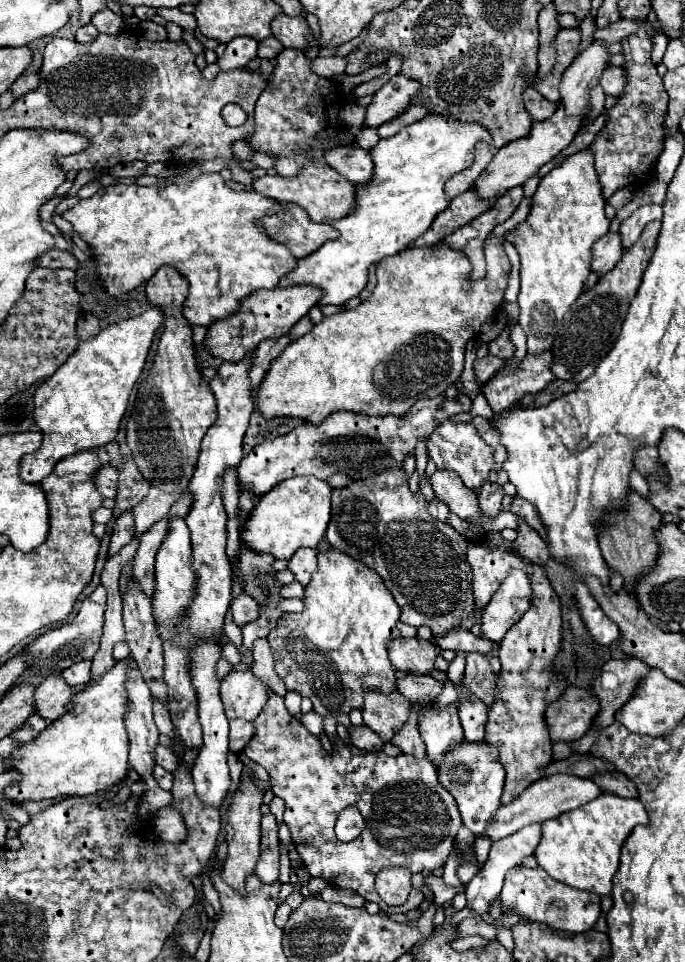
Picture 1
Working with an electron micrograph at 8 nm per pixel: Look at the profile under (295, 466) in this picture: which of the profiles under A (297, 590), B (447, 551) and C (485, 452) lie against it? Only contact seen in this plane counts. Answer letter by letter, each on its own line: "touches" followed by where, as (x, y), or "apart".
A: apart
B: touches (376, 472)
C: touches (437, 426)

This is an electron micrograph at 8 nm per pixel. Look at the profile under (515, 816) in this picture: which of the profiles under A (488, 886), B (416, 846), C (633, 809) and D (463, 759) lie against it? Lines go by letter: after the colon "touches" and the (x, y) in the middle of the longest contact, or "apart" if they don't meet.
A: touches (516, 832)
B: apart
C: touches (573, 809)
D: touches (491, 819)

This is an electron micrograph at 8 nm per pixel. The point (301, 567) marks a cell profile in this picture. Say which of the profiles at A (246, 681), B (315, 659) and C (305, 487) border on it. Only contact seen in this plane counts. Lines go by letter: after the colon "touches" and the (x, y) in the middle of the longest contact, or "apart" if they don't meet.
A: apart
B: touches (315, 570)
C: touches (299, 549)

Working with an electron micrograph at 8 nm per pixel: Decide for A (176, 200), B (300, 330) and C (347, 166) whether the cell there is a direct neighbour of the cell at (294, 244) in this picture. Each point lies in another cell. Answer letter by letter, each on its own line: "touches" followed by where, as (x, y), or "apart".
A: touches (270, 237)
B: apart
C: apart

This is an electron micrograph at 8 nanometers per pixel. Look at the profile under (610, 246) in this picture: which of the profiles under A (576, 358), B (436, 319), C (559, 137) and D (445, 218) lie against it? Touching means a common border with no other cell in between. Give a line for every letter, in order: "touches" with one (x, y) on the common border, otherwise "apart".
A: touches (614, 266)
B: apart
C: apart
D: apart

